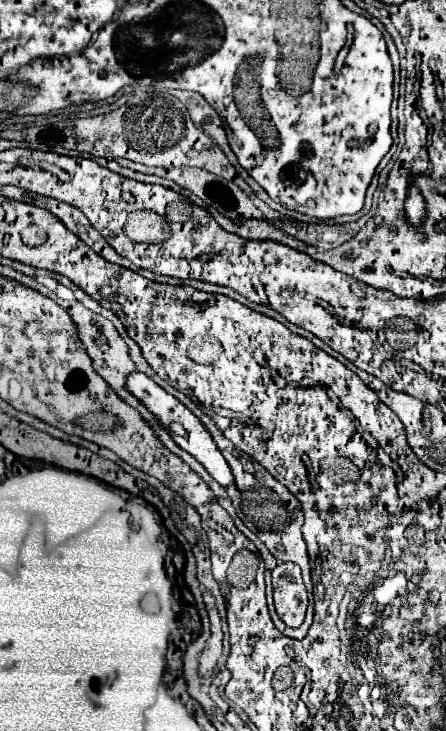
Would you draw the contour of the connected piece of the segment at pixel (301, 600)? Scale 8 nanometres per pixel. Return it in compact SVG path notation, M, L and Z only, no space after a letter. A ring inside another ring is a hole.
M278 563L278 567L272 571L272 587L278 617L288 627L300 627L308 605L300 567L296 563Z

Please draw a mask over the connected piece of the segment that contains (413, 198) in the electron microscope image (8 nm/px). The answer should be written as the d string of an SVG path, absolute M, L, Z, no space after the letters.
M410 183L410 191L408 191L408 201L406 201L406 215L408 215L408 221L412 225L420 225L422 221L422 215L424 215L424 197L420 195L418 187L414 183Z

